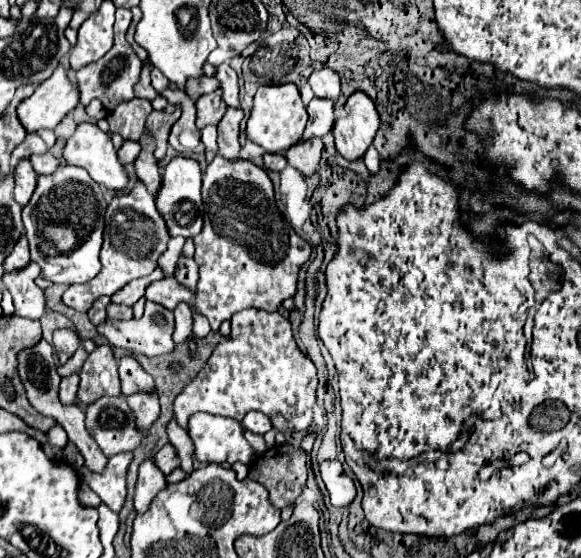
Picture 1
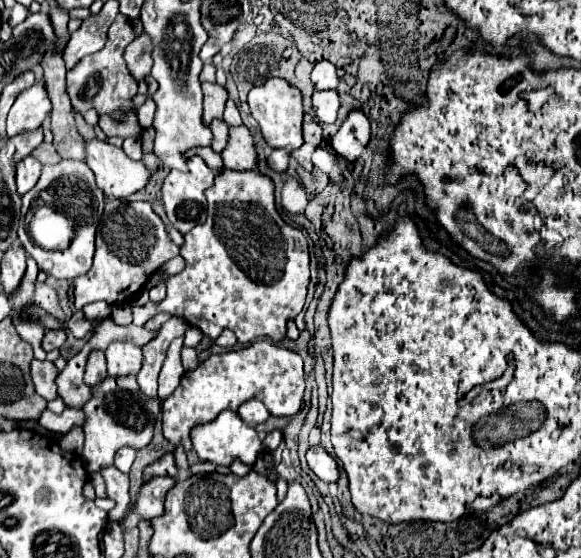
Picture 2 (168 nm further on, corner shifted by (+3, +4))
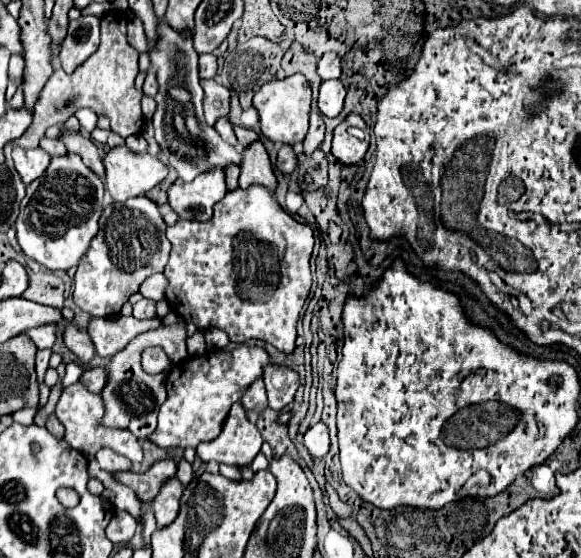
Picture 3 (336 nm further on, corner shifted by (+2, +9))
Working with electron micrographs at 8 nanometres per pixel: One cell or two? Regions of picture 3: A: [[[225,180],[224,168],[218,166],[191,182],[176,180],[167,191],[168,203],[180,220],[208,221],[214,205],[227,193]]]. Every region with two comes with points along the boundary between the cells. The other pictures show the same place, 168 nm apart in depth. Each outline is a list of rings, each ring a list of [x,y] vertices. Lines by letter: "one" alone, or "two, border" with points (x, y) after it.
A: one

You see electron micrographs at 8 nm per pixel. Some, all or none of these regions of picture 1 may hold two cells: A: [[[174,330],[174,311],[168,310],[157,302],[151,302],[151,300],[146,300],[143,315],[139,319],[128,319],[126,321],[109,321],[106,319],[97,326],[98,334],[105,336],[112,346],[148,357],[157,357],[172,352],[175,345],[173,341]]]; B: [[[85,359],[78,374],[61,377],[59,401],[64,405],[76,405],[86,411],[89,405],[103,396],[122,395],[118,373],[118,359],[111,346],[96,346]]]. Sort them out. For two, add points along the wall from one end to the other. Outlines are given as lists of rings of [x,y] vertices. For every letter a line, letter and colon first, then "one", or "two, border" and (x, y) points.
A: one
B: two, border (78, 374), (79, 382), (75, 394), (75, 403)

